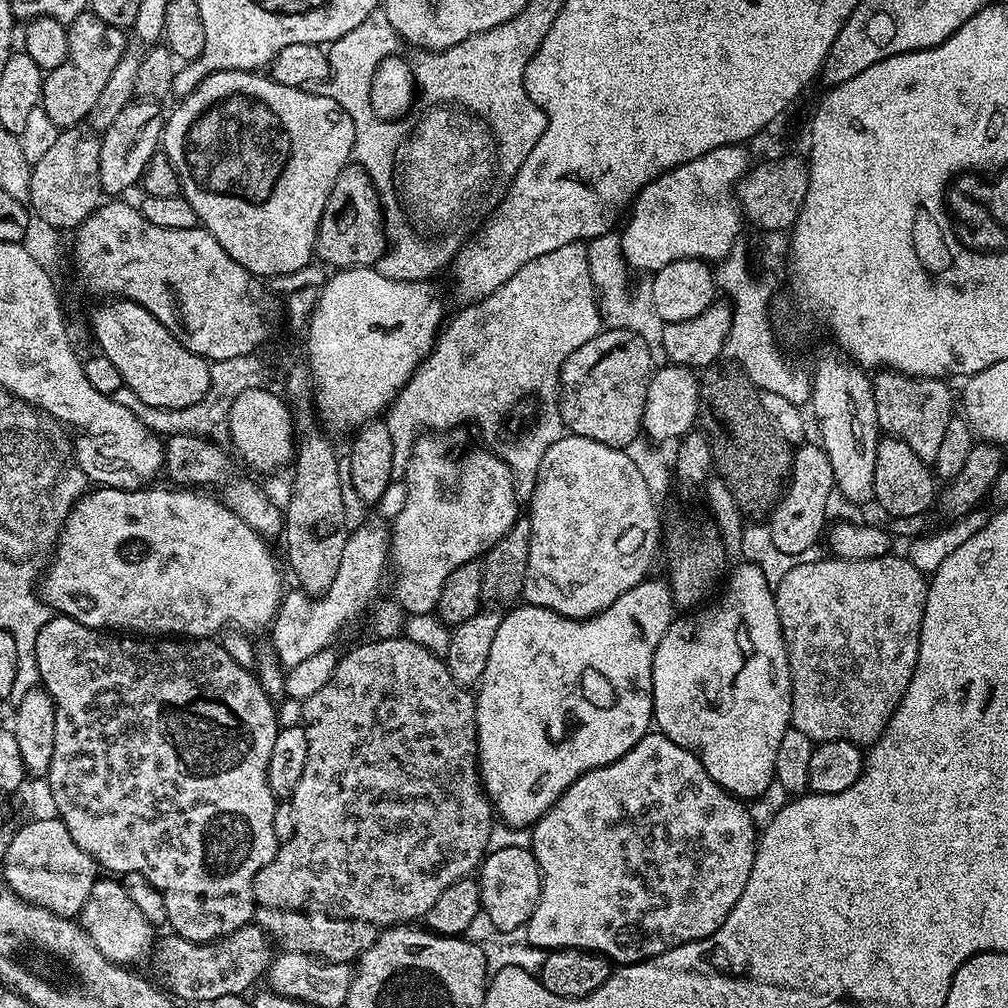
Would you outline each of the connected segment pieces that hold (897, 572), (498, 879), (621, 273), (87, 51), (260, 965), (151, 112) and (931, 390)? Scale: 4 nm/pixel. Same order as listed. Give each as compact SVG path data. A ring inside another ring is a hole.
M889 554L889 555L887 555L887 556L879 556L879 557L878 557L878 558L866 558L866 559L865 559L865 560L841 560L841 559L839 559L839 558L827 558L827 559L828 559L828 560L808 560L808 561L806 561L806 562L805 562L805 564L798 564L798 563L802 563L802 562L796 562L796 563L793 563L793 564L796 564L796 565L794 565L794 566L793 566L793 568L792 568L792 569L790 569L790 570L789 570L789 572L788 572L788 573L786 573L786 574L785 574L785 576L784 576L784 577L782 577L782 578L781 578L781 580L780 580L780 581L778 581L778 582L777 582L777 584L776 584L776 581L775 581L775 584L774 584L774 591L775 591L775 594L776 594L776 613L777 613L777 614L778 614L778 618L779 618L779 619L780 619L780 629L781 629L781 630L782 630L782 634L783 634L783 635L784 635L784 645L785 645L785 646L786 646L786 650L787 650L787 651L788 651L788 665L789 665L789 666L790 666L790 674L791 674L791 675L792 675L792 722L791 722L791 727L793 727L793 728L797 728L797 729L798 729L798 730L802 730L802 734L806 734L806 735L807 735L807 736L809 736L809 738L811 738L811 740L813 740L813 742L819 742L819 743L821 743L821 744L825 744L825 743L826 743L826 742L830 742L830 741L831 741L831 740L845 740L845 741L846 741L846 742L850 742L850 743L851 743L851 744L859 744L859 745L861 745L861 746L871 746L871 745L873 745L873 744L875 744L875 743L876 743L876 741L877 741L877 740L879 740L879 739L880 739L880 736L881 736L881 734L882 734L882 733L883 733L883 732L884 732L884 731L885 731L885 730L886 730L886 728L887 728L887 726L888 726L888 723L889 723L889 722L890 722L890 720L891 720L891 718L892 718L892 715L893 715L893 714L894 714L894 710L895 710L895 709L896 709L896 707L897 707L897 706L898 706L898 702L902 702L902 698L903 698L903 697L904 697L904 695L905 695L905 694L906 694L906 686L910 686L910 678L911 678L911 677L912 677L912 675L913 675L913 674L914 674L914 666L915 666L915 665L916 665L916 663L917 663L917 662L918 662L918 642L919 642L919 641L920 641L920 635L921 635L921 634L922 634L922 614L923 614L923 613L924 613L924 611L925 611L925 610L926 610L926 594L927 594L927 593L928 593L928 580L927 580L927 579L926 579L926 576L925 576L925 573L923 573L923 572L920 572L920 571L919 571L919 570L918 570L918 569L916 569L916 568L915 568L915 567L914 567L914 566L913 566L913 564L912 564L912 563L911 563L911 561L910 561L910 560L909 560L909 559L908 559L908 558L905 558L905 557L904 557L904 556L903 556L903 555L901 555L901 557L900 557L900 556L896 556L896 555L897 555L897 554Z
M508 844L505 848L493 847L480 861L478 883L480 885L480 907L490 916L498 930L513 931L523 929L528 923L534 906L540 897L540 867L534 858L531 847L519 848Z
M610 231L604 236L587 241L586 247L590 278L592 285L596 288L603 323L609 328L625 328L638 333L647 342L653 361L663 361L665 354L662 346L662 330L665 323L656 317L656 313L653 312L651 303L647 299L632 300L631 294L628 293L630 269L622 254L619 235L615 231Z
M90 10L74 18L67 29L66 62L45 75L42 97L42 106L46 114L50 114L50 122L54 122L61 130L75 128L87 121L88 115L94 110L94 102L98 102L102 90L106 90L106 81L114 66L118 66L126 47L125 29L102 22L102 18Z
M255 922L244 924L236 928L234 934L211 940L209 944L190 942L181 936L168 934L165 940L157 939L154 944L155 979L180 1002L244 996L247 988L267 973L274 959L272 948L274 944L268 933Z
M133 99L132 103L114 118L114 122L102 133L100 140L100 191L105 197L116 198L127 188L140 183L150 158L157 155L164 135L165 113L155 100Z
M880 370L872 380L874 406L878 410L881 433L898 438L918 454L932 462L941 449L947 423L954 417L952 392L943 379L935 376L907 376L901 372Z

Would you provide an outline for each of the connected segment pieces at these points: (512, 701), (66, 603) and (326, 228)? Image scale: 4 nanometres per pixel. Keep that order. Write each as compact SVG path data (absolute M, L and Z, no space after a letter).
M645 578L638 586L626 590L626 594L622 594L622 598L618 598L596 616L589 616L587 619L560 616L550 608L540 608L538 605L527 602L503 613L498 626L498 634L494 634L494 642L490 646L490 658L486 662L486 670L482 674L478 691L475 693L476 763L480 765L480 781L484 783L484 792L488 795L488 801L492 803L495 815L499 819L501 816L510 827L526 827L525 829L527 829L529 826L535 825L536 821L543 818L546 810L550 810L550 806L554 806L554 802L558 802L561 794L578 777L590 770L598 770L602 766L613 764L618 758L622 758L622 754L630 751L653 727L652 663L654 662L654 650L658 650L658 642L662 642L662 634L666 634L666 630L672 625L674 605L669 581L652 579Z
M99 486L93 487L91 490L85 491L84 495L80 497L80 501L72 507L72 512L64 520L64 527L60 530L60 538L54 545L54 555L51 557L50 563L47 565L46 571L42 576L42 583L39 585L38 591L44 601L50 608L54 609L59 615L69 616L78 622L82 622L91 628L99 628L101 630L127 630L132 634L155 634L160 638L212 638L219 634L224 627L232 625L238 627L247 634L255 634L269 627L276 617L276 612L280 608L282 599L282 589L280 590L280 564L276 561L276 556L267 548L265 537L259 536L254 529L246 526L246 522L242 522L242 518L238 518L238 514L231 512L228 507L224 505L223 499L212 496L207 496L207 491L193 490L188 486L168 486L172 488L147 488L141 486L135 488L133 492L130 490L118 490L117 488L101 488Z
M352 162L338 174L334 186L330 190L330 198L326 198L326 210L320 219L318 234L316 235L315 255L320 256L329 264L329 269L367 268L376 266L386 252L386 237L384 235L384 222L379 194L372 184L372 179L364 173L359 164Z

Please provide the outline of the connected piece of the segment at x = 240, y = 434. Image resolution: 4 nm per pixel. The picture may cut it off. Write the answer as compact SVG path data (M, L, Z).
M264 386L246 389L244 393L235 398L230 406L228 415L228 435L231 447L236 447L236 452L252 468L257 468L260 472L272 472L275 468L287 469L294 460L294 432L292 436L292 412L283 399L279 400L272 392L267 392Z

